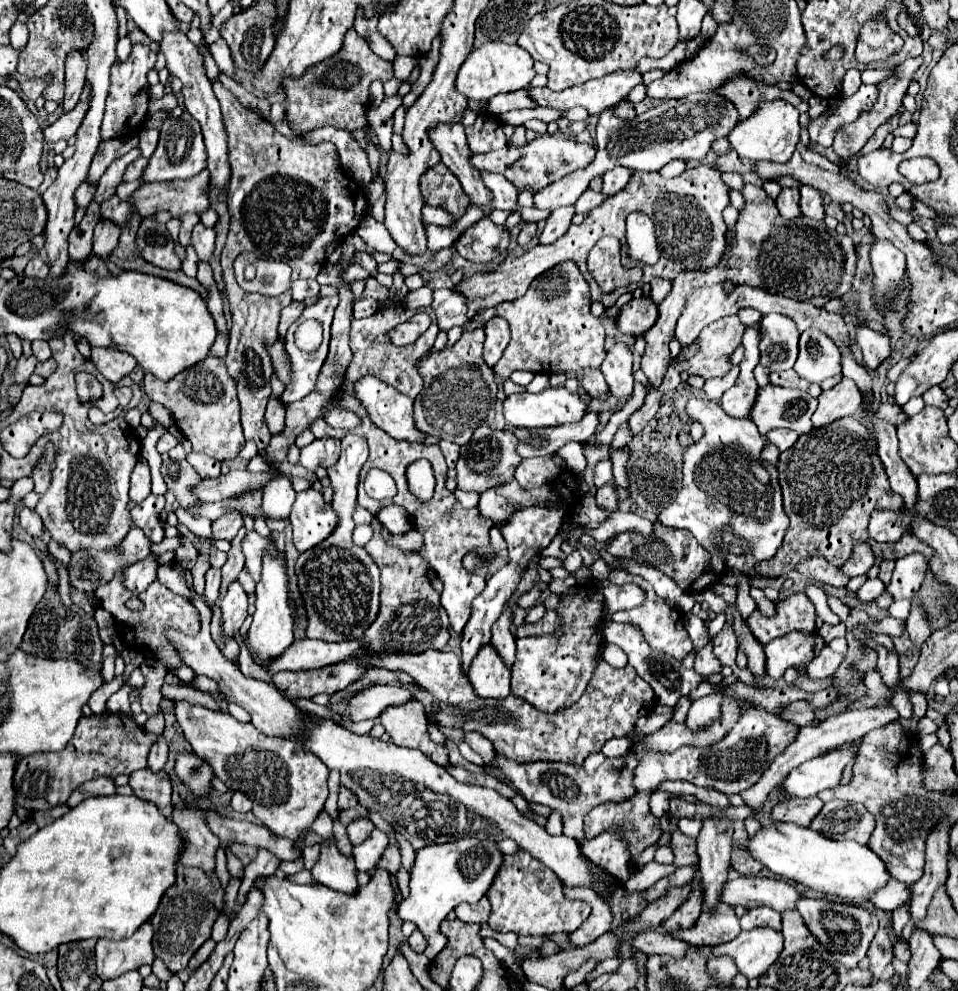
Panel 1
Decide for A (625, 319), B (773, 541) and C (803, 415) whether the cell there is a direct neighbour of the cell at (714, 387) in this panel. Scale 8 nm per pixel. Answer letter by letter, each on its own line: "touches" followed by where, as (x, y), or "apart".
A: apart
B: touches (713, 399)
C: apart

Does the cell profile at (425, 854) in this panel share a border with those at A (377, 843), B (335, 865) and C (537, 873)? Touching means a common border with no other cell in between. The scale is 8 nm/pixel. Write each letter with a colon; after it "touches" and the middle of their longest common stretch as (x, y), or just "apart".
A: apart
B: apart
C: touches (495, 875)

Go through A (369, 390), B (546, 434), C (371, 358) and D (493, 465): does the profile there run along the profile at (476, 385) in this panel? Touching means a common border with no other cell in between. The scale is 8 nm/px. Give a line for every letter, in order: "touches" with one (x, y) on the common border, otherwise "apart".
A: touches (414, 420)
B: apart
C: touches (419, 374)
D: touches (473, 432)

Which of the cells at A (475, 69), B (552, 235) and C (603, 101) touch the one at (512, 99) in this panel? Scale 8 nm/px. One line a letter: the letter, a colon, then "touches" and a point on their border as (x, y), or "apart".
A: touches (506, 92)
B: apart
C: touches (530, 97)

